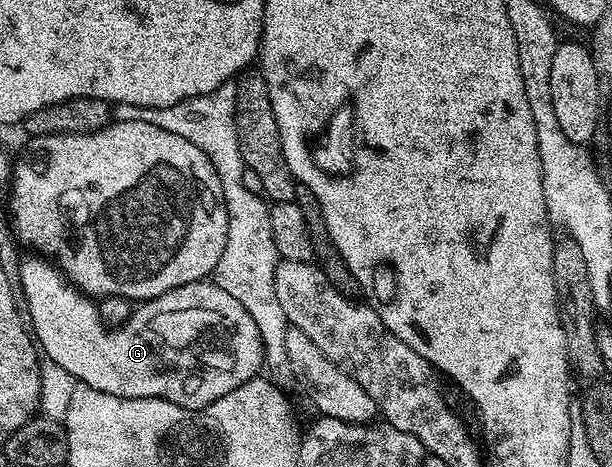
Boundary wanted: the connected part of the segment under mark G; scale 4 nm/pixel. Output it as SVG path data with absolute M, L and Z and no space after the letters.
M35 258L21 261L20 283L18 279L18 291L26 308L31 334L39 350L48 354L47 362L66 370L77 383L85 383L91 389L114 397L165 399L197 411L261 374L264 346L254 317L250 317L250 313L214 281L187 283L141 302L124 324L110 329L100 316L99 306L89 296L73 287L47 258Z

